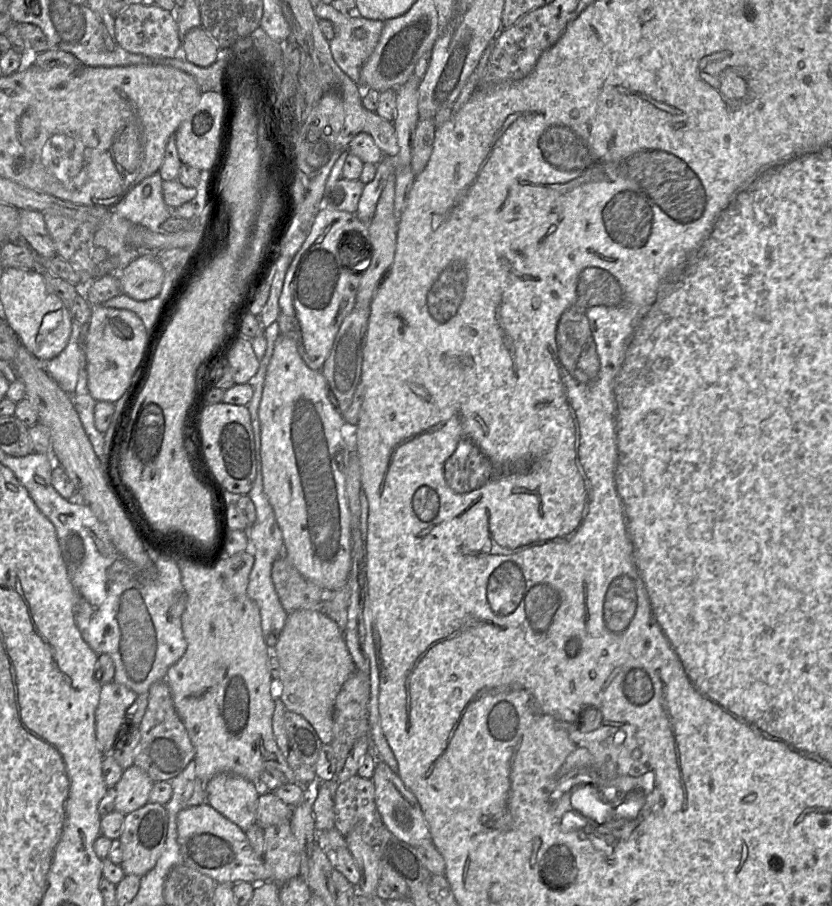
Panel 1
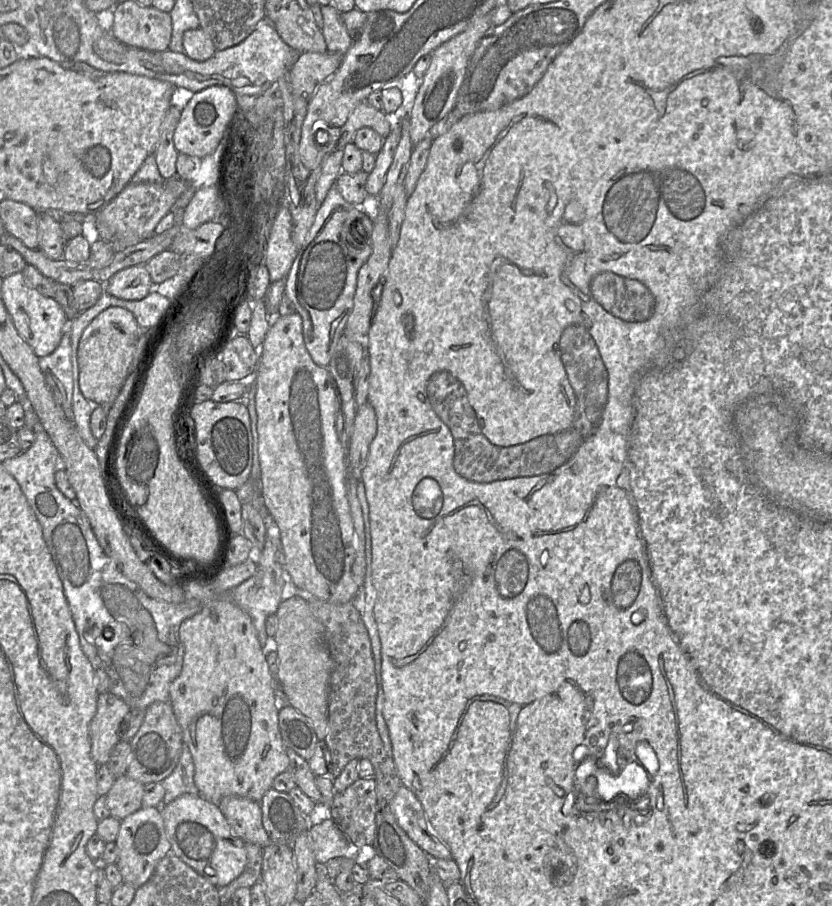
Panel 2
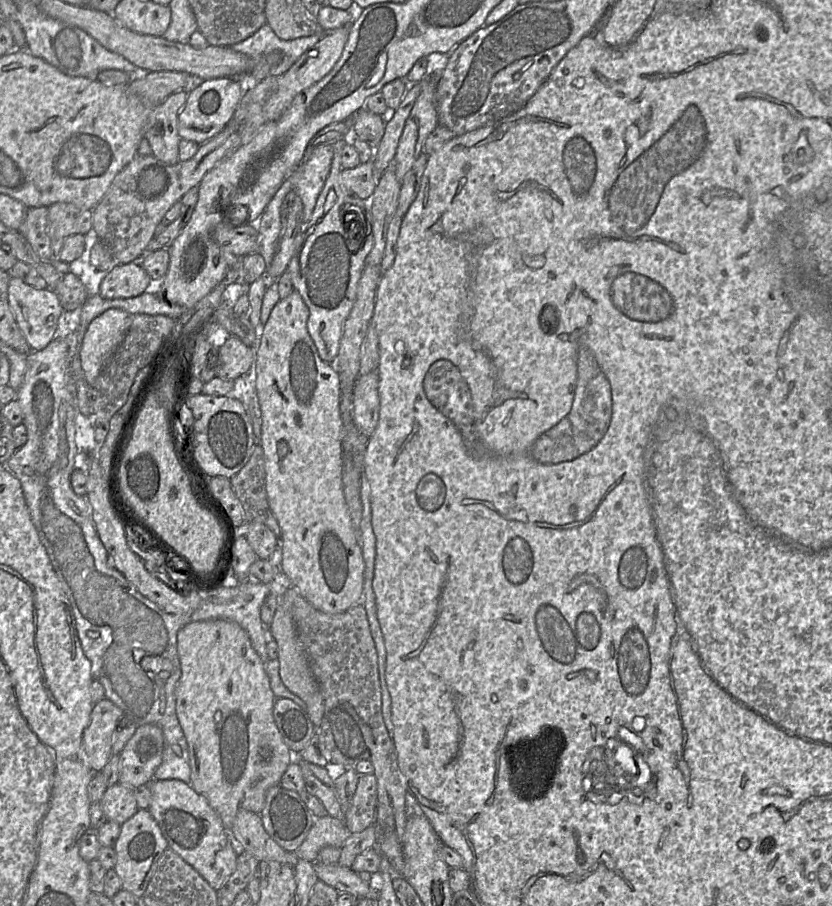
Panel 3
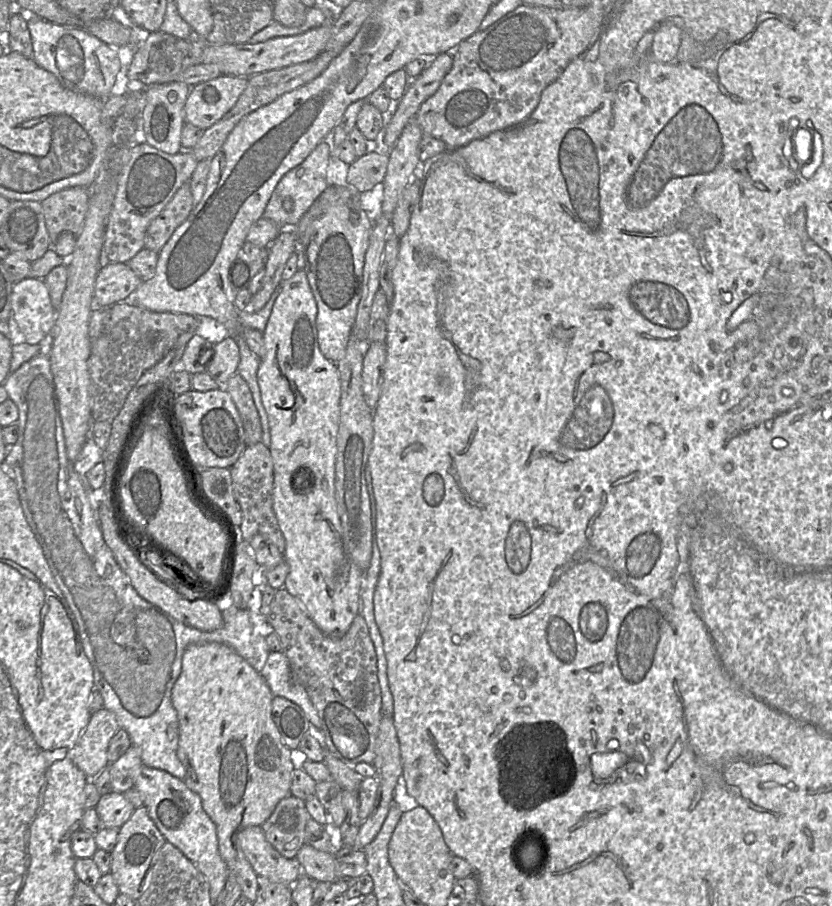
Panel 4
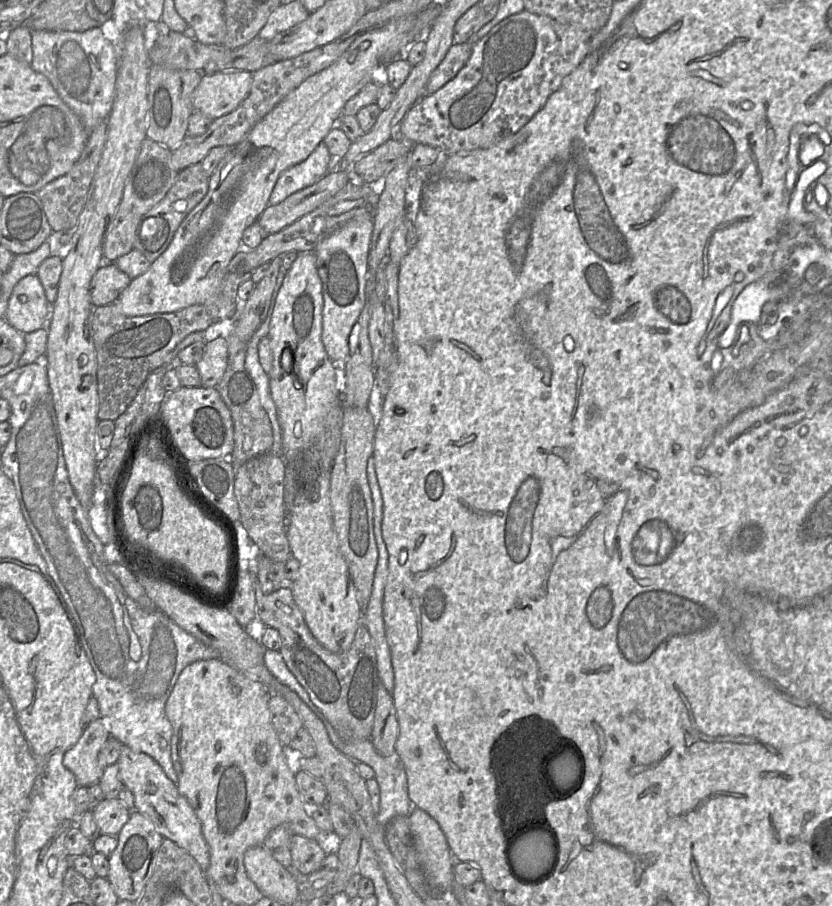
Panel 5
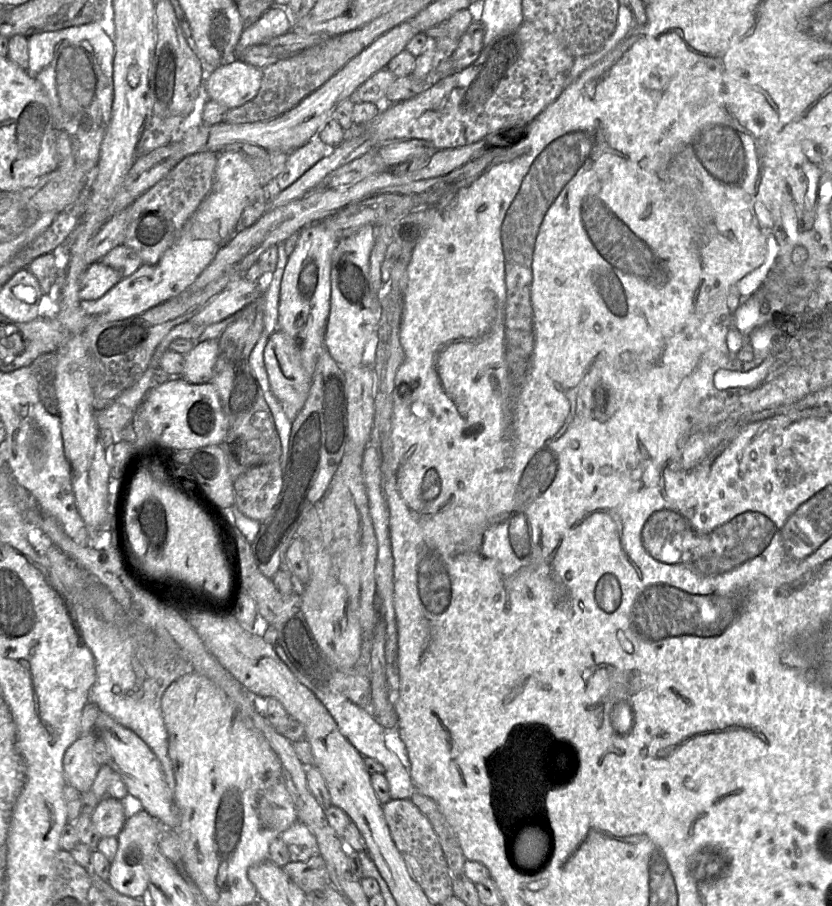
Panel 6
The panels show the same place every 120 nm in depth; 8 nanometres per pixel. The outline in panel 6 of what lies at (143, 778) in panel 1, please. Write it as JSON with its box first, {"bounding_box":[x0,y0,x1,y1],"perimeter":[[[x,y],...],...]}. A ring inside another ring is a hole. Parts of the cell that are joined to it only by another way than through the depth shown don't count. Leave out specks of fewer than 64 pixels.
{"bounding_box":[91,798,126,837],"perimeter":[[[109,798],[98,803],[91,821],[101,837],[117,837],[123,828],[126,810],[121,801]]]}

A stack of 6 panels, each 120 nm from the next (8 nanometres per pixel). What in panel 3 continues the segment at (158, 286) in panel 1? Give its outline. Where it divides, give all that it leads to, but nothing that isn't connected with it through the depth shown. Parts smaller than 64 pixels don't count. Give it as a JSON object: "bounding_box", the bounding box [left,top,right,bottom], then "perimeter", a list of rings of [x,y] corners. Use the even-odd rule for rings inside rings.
{"bounding_box":[99,262,155,299],"perimeter":[[[140,262],[115,263],[103,278],[99,294],[105,299],[131,298],[141,295],[155,283]]]}

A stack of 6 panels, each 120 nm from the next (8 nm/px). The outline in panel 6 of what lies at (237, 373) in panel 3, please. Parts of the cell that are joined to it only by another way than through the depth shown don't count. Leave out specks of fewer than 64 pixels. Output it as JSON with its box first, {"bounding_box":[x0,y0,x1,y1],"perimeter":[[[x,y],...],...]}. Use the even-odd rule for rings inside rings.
{"bounding_box":[182,339,218,384],"perimeter":[[[208,339],[195,344],[186,354],[182,378],[192,384],[210,382],[218,356],[218,339]]]}

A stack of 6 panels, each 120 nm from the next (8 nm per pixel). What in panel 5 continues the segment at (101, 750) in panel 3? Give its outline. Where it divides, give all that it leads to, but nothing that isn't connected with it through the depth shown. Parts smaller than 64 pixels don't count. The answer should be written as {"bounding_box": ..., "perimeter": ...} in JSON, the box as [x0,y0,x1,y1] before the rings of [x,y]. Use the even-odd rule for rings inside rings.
{"bounding_box":[63,719,109,786],"perimeter":[[[96,719],[84,726],[78,741],[64,753],[63,765],[72,772],[78,786],[99,782],[104,771],[100,750],[109,737],[105,722]]]}

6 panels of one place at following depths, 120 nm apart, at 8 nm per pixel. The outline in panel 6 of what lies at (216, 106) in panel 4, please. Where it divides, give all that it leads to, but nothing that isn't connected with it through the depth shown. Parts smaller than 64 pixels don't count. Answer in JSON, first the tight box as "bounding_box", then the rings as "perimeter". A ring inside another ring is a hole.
{"bounding_box":[203,58,262,109],"perimeter":[[[236,58],[205,75],[203,92],[207,99],[232,109],[257,94],[261,78],[262,69]]]}

